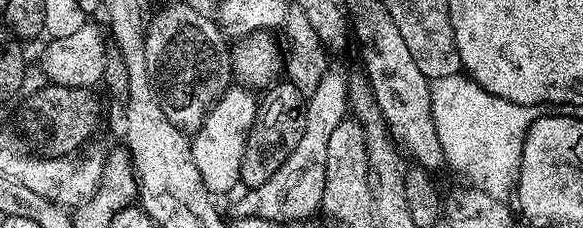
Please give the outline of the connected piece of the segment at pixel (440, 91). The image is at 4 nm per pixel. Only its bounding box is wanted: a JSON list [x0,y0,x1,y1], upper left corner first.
[429,74,543,201]

